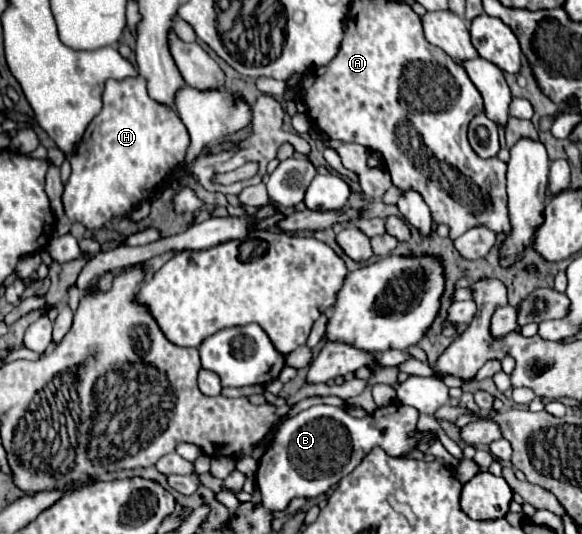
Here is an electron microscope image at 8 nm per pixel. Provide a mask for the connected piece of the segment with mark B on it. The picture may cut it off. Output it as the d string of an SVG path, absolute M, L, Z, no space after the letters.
M393 402L385 408L377 408L365 418L353 418L339 406L311 406L297 416L283 422L277 436L265 450L257 468L257 488L263 504L281 512L291 498L305 496L317 498L331 486L353 472L353 468L375 448L383 448L389 456L407 456L419 444L413 436L417 430L419 412L401 402Z

